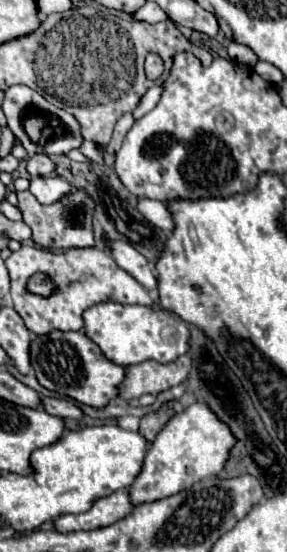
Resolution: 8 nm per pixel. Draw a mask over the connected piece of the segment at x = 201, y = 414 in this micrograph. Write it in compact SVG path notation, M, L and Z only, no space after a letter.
M192 403L180 413L174 413L164 429L156 435L152 447L146 453L142 473L130 485L130 501L134 505L144 501L156 501L180 493L192 487L196 481L220 473L228 463L228 453L236 445L234 433L208 409L204 403Z

